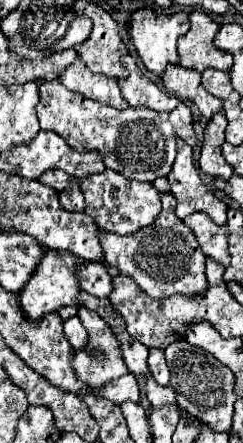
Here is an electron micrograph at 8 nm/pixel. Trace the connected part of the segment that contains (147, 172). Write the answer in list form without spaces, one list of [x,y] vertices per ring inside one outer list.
[[[57,79],[39,83],[39,91],[41,101],[37,105],[37,117],[41,129],[55,131],[79,151],[95,149],[103,157],[107,157],[117,149],[117,171],[137,181],[167,177],[175,161],[175,137],[179,131],[187,131],[193,123],[191,111],[185,103],[179,103],[169,113],[157,113],[149,107],[129,107],[125,111],[119,111],[65,89]]]

